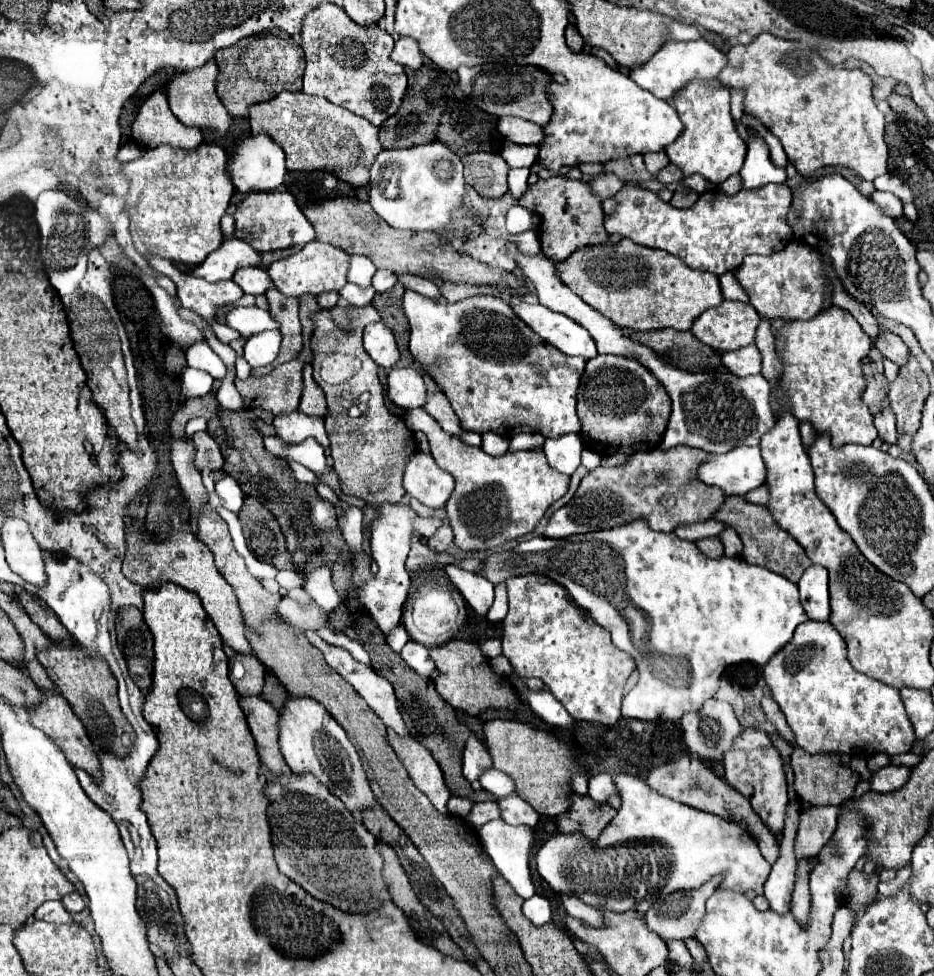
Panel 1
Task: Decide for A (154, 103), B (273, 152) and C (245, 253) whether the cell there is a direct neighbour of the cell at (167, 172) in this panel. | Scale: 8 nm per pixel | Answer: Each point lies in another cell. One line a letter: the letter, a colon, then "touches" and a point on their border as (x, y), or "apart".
A: touches (177, 147)
B: touches (228, 174)
C: touches (208, 255)

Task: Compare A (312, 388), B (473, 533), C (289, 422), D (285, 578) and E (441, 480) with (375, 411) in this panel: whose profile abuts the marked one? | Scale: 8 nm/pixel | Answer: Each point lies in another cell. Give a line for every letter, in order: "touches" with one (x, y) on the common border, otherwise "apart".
A: touches (321, 388)
B: touches (407, 425)
C: touches (324, 425)
D: apart
E: touches (404, 470)

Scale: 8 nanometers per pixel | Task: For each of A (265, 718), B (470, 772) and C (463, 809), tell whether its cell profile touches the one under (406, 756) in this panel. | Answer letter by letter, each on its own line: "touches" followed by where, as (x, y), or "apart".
A: apart
B: apart
C: touches (447, 804)

